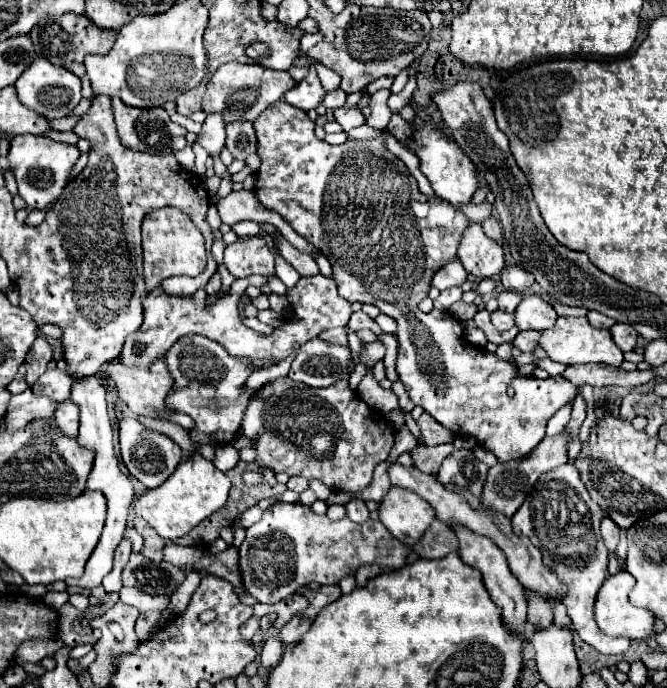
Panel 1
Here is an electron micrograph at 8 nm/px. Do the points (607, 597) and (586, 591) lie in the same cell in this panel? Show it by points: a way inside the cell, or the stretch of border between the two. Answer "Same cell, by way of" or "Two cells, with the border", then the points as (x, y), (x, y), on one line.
Two cells, with the border (608, 574), (596, 595), (594, 603), (596, 623), (606, 635), (625, 637), (632, 640)

